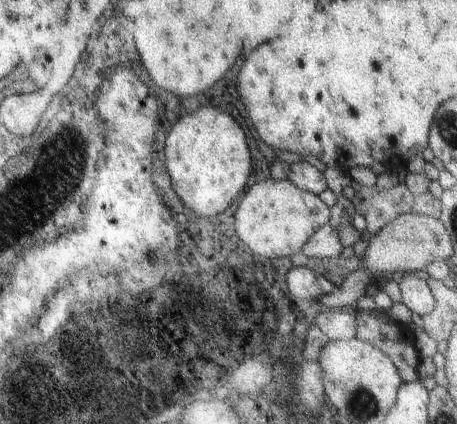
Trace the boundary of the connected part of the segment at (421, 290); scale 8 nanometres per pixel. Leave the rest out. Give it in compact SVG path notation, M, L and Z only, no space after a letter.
M412 273L403 274L403 277L396 281L401 293L401 303L417 315L427 315L435 307L435 299L427 287L425 280L417 278Z

